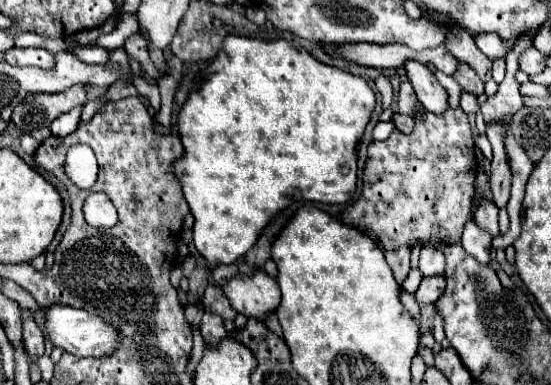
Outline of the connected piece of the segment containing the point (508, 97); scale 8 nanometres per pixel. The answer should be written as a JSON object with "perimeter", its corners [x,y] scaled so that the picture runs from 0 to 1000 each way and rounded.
{"perimeter":[[[947,101],[918,148],[918,205],[904,221],[904,236],[875,268],[875,299],[882,319],[911,319],[926,330],[933,294],[947,278],[947,247],[940,236],[933,190],[940,184],[940,143],[955,122],[966,122],[966,101]]]}

